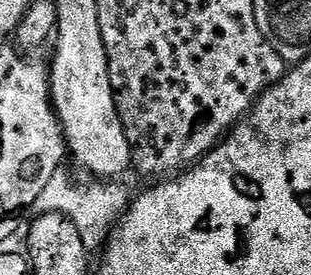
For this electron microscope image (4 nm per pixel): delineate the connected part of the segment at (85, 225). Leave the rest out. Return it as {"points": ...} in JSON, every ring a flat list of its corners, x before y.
{"points":[[61,167,53,175,53,179,49,179,45,191,41,191,41,195,37,195,37,200,32,205,31,211,34,216,47,213,65,215,73,223,73,227,77,227,87,250,95,251,95,249,102,250,106,246,113,226,127,212,127,206,131,204,133,197,132,194,122,193,115,186,118,184,111,179,104,181,95,179,90,183,92,185,78,185,66,173,66,168]]}

